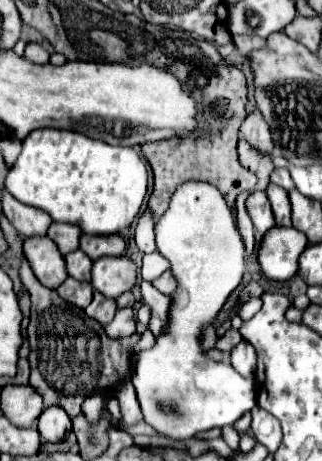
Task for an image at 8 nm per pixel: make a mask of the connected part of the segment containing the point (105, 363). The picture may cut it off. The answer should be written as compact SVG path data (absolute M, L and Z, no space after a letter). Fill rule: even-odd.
M23 260L19 270L21 282L31 294L31 324L27 328L31 354L31 386L43 396L45 406L61 406L73 418L79 414L85 398L99 392L113 392L117 386L131 378L133 372L133 344L139 342L139 334L129 338L111 340L103 326L89 318L85 310L67 304L59 298L55 290L41 286L29 268L27 260ZM127 376L127 378L125 378Z

